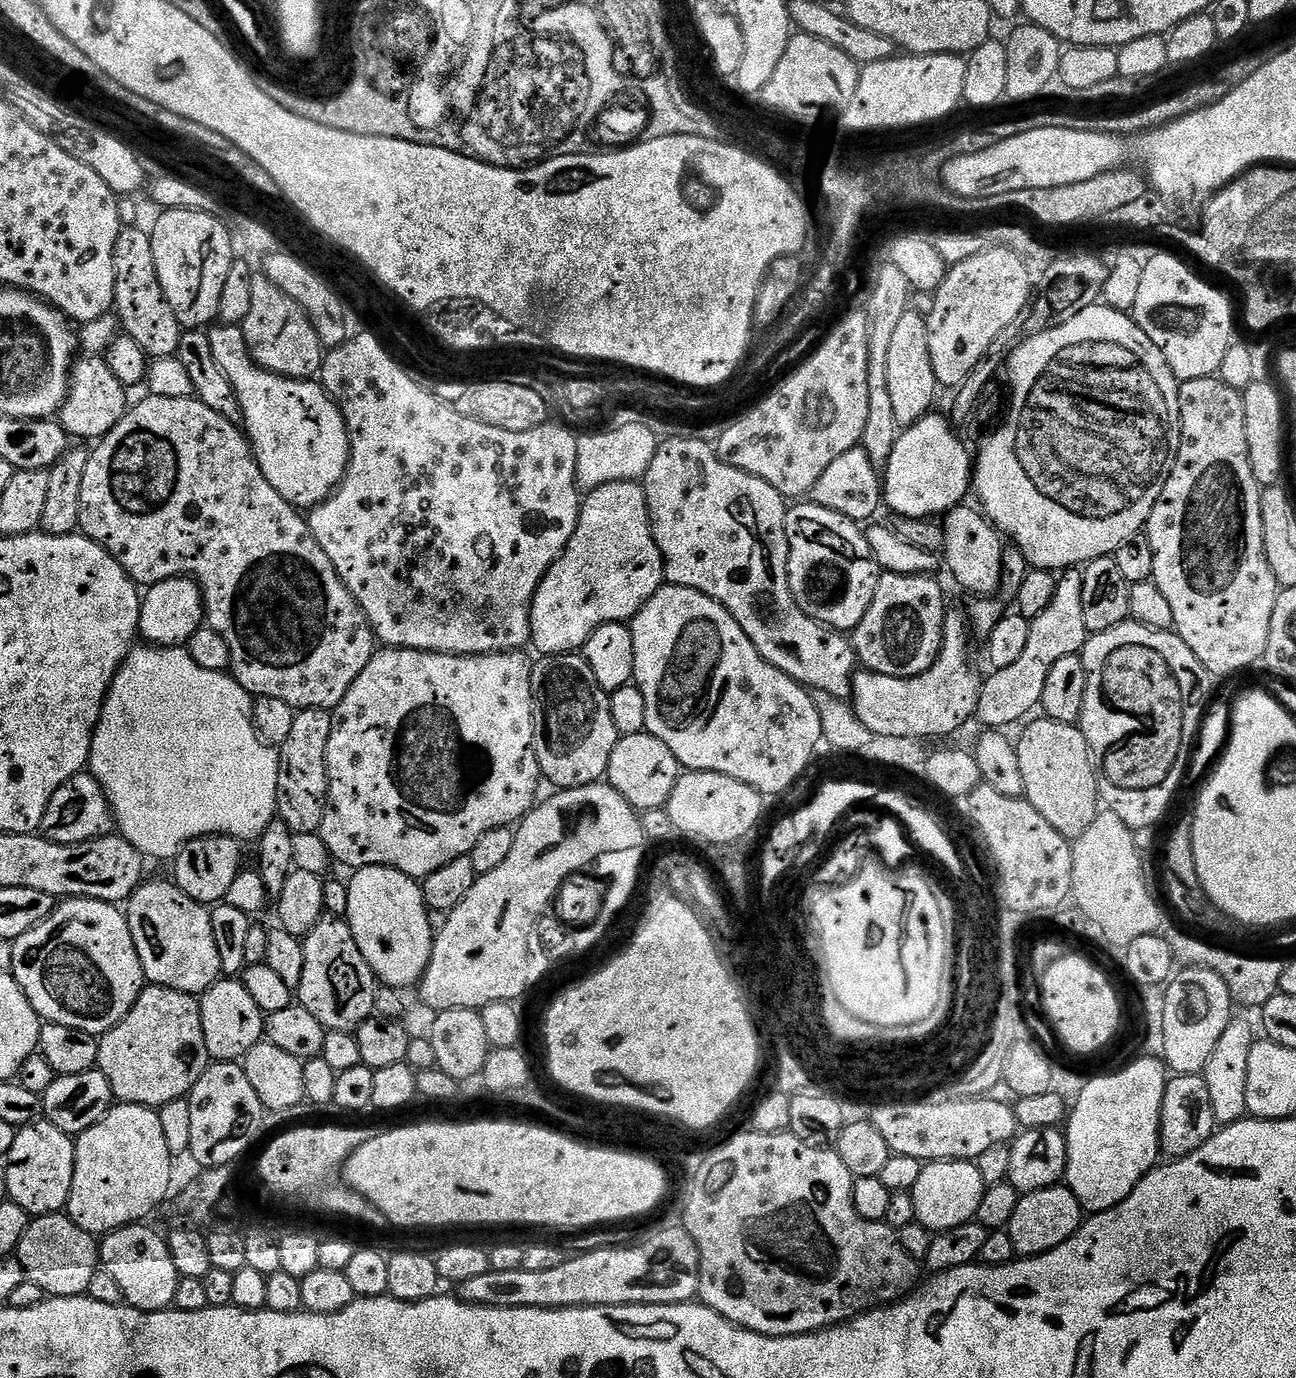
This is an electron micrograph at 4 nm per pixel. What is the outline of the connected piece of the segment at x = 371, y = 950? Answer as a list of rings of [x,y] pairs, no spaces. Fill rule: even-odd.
[[[386,866],[357,868],[351,876],[352,880],[347,881],[349,910],[346,919],[354,934],[354,942],[358,942],[358,950],[362,950],[362,958],[366,958],[370,970],[381,985],[401,990],[408,990],[411,984],[412,987],[419,985],[426,966],[430,962],[434,939],[434,933],[427,917],[428,907],[424,901],[420,884],[411,876],[402,874],[397,868]]]

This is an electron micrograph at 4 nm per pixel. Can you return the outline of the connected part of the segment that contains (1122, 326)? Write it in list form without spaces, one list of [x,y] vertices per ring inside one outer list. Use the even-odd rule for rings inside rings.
[[[1097,302],[1086,310],[1074,314],[1074,318],[1070,318],[1065,324],[1047,328],[1044,332],[1031,333],[1019,341],[1008,354],[1006,373],[1008,372],[1008,384],[1012,387],[1012,405],[1008,408],[1008,417],[1005,418],[1004,425],[981,446],[980,453],[975,453],[974,496],[976,494],[980,499],[979,507],[996,525],[996,531],[1007,537],[1015,547],[1020,548],[1022,554],[1026,554],[1032,568],[1045,568],[1048,572],[1059,573],[1061,570],[1087,566],[1091,560],[1113,555],[1118,546],[1122,546],[1122,542],[1127,542],[1129,538],[1139,536],[1145,531],[1150,514],[1154,510],[1154,502],[1158,502],[1158,494],[1162,494],[1162,486],[1166,486],[1170,478],[1180,449],[1181,381],[1177,380],[1169,365],[1158,372],[1102,372],[1102,368],[1092,366],[1088,356],[1088,348],[1092,348],[1094,350],[1092,360],[1100,360],[1098,350],[1102,350],[1104,344],[1112,346],[1110,336],[1114,338],[1140,336],[1143,332],[1127,311],[1119,312],[1116,308],[1107,308],[1104,302]]]

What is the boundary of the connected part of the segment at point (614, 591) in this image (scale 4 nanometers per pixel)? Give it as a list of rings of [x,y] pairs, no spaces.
[[[623,480],[622,482],[610,482],[606,486],[598,486],[595,490],[589,491],[583,497],[580,505],[580,521],[570,538],[570,542],[566,546],[566,550],[556,559],[554,566],[550,566],[550,570],[544,575],[542,582],[538,586],[538,590],[534,594],[534,598],[532,599],[531,647],[536,647],[538,650],[537,653],[545,656],[563,656],[565,654],[575,653],[577,650],[583,649],[584,643],[590,638],[590,634],[594,634],[594,630],[598,630],[600,626],[631,622],[638,614],[638,610],[642,610],[642,606],[646,606],[646,602],[650,602],[650,598],[654,598],[656,591],[664,587],[665,583],[664,559],[658,550],[658,542],[652,533],[652,523],[650,522],[643,483],[635,480]]]

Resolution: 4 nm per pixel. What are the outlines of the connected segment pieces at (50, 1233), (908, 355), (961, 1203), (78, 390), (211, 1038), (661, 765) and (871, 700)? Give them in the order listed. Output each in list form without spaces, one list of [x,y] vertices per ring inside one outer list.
[[[66,1214],[29,1219],[28,1229],[22,1234],[22,1242],[18,1242],[14,1257],[21,1264],[26,1279],[42,1286],[48,1298],[85,1295],[94,1274],[101,1271],[97,1237],[82,1230],[82,1226],[75,1224]]]
[[[910,310],[902,314],[898,321],[898,331],[894,333],[894,343],[890,346],[890,395],[894,398],[894,418],[898,418],[901,429],[916,424],[922,417],[933,411],[938,385],[934,378],[934,362],[930,362],[930,334],[928,321],[923,311]]]
[[[930,1160],[924,1164],[922,1174],[918,1182],[912,1187],[914,1198],[914,1214],[916,1223],[926,1226],[934,1234],[949,1232],[963,1224],[973,1223],[978,1214],[978,1205],[982,1203],[982,1194],[985,1184],[982,1182],[982,1174],[978,1174],[978,1166],[971,1160]]]
[[[81,355],[79,359],[72,365],[72,375],[68,377],[68,397],[64,400],[58,413],[58,422],[66,429],[69,437],[78,439],[80,442],[88,442],[84,440],[99,441],[110,430],[114,430],[114,426],[124,417],[125,412],[130,407],[129,393],[126,391],[124,384],[118,382],[118,378],[114,378],[113,372],[110,371],[107,359],[103,355],[90,356]]]
[[[221,978],[199,997],[202,1014],[202,1034],[206,1038],[206,1050],[216,1062],[240,1062],[250,1050],[266,1036],[266,1014],[254,1003],[254,997],[246,991],[243,979]]]
[[[645,730],[621,736],[614,746],[614,754],[610,754],[606,780],[614,790],[618,790],[618,794],[622,794],[622,798],[626,798],[626,802],[630,802],[632,808],[644,813],[667,805],[680,775],[682,769],[678,758],[674,758],[674,750]]]
[[[949,607],[944,613],[944,641],[940,656],[926,670],[910,678],[887,676],[860,670],[852,678],[850,705],[873,736],[927,741],[927,736],[952,736],[975,717],[982,676],[972,669],[972,648],[968,645],[970,625],[963,607]]]

